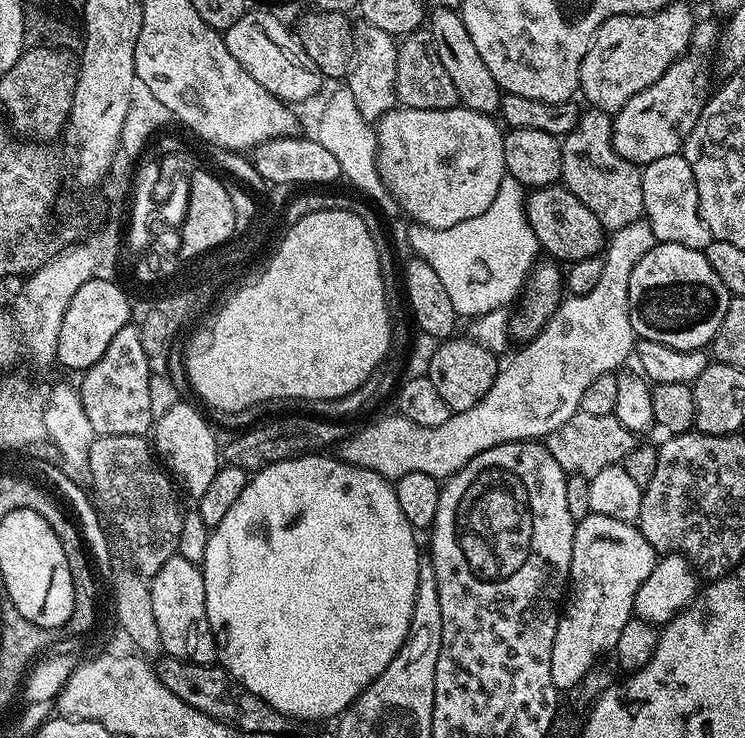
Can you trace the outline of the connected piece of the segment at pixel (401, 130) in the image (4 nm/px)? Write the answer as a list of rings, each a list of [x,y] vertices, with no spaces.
[[[396,106],[381,116],[375,125],[376,164],[381,178],[402,209],[403,215],[413,216],[418,224],[431,228],[449,228],[466,222],[466,218],[478,218],[482,210],[494,202],[498,186],[504,177],[504,132],[495,124],[491,115],[475,112],[463,106],[442,110],[422,110]]]

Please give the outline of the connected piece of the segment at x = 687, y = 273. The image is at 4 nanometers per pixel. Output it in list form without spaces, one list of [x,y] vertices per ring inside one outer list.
[[[657,242],[630,274],[630,326],[639,339],[662,342],[662,346],[674,346],[674,350],[707,349],[716,337],[718,326],[722,326],[729,299],[722,278],[710,270],[703,252]]]

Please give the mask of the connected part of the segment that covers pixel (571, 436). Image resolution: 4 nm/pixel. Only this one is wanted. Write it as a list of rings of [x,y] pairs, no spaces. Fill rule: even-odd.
[[[576,412],[570,422],[562,422],[558,430],[554,430],[546,437],[548,453],[558,462],[565,474],[590,478],[598,474],[598,470],[606,470],[606,466],[620,464],[630,450],[634,450],[638,443],[637,433],[626,430],[622,422],[618,422],[615,414],[586,414]]]

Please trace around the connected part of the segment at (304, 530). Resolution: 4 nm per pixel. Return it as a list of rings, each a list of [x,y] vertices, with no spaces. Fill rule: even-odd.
[[[305,454],[290,460],[274,462],[259,469],[249,479],[248,485],[230,506],[226,518],[211,529],[206,542],[206,558],[202,565],[206,586],[206,618],[216,640],[219,667],[226,669],[250,694],[258,694],[262,702],[274,706],[282,714],[297,722],[303,720],[328,720],[339,717],[370,685],[390,666],[394,654],[406,642],[410,618],[414,614],[414,598],[420,585],[420,548],[416,545],[417,529],[406,522],[402,506],[398,506],[395,487],[384,477],[365,468],[345,464],[339,458],[331,460],[328,454]]]

